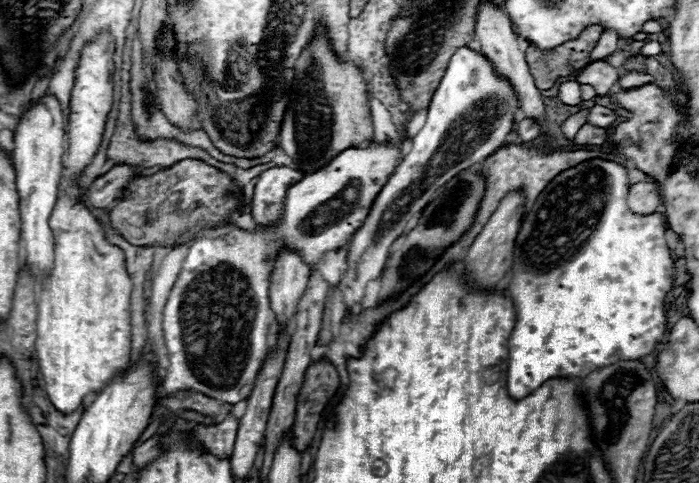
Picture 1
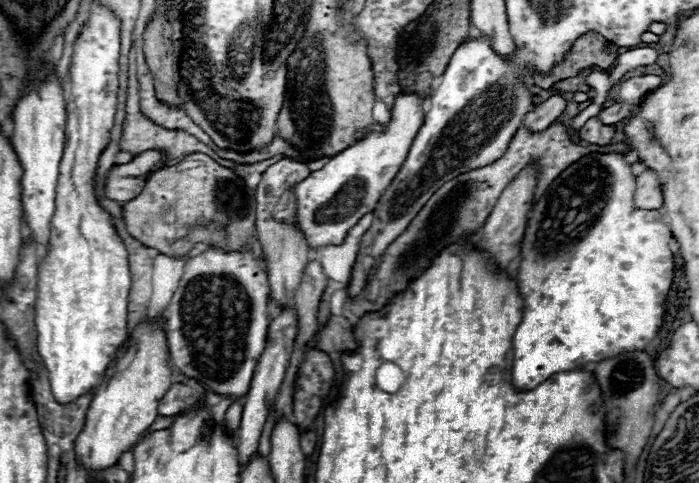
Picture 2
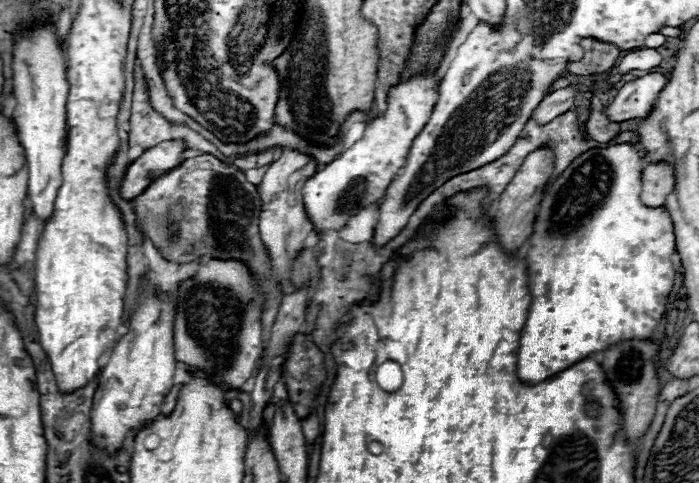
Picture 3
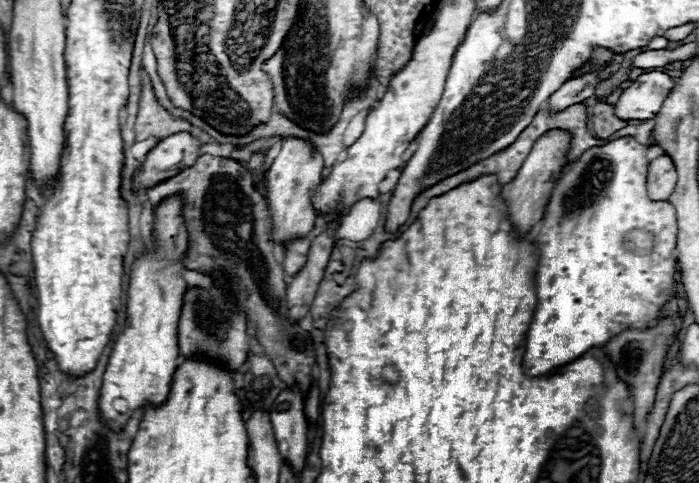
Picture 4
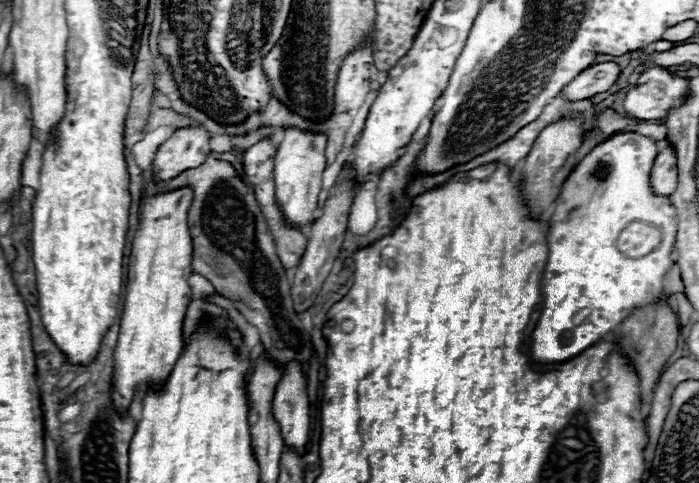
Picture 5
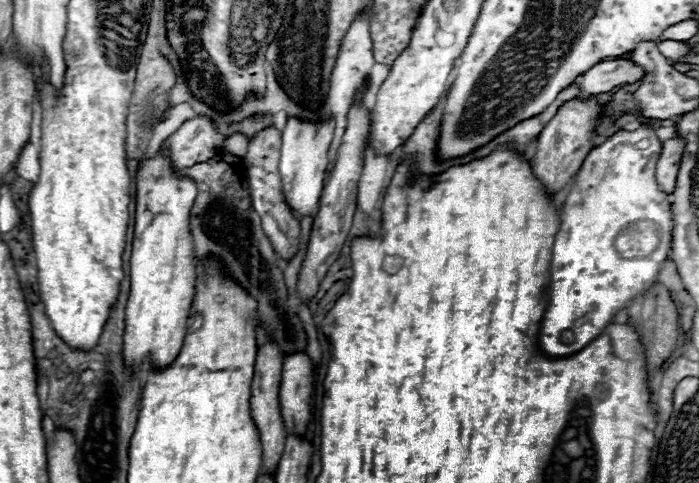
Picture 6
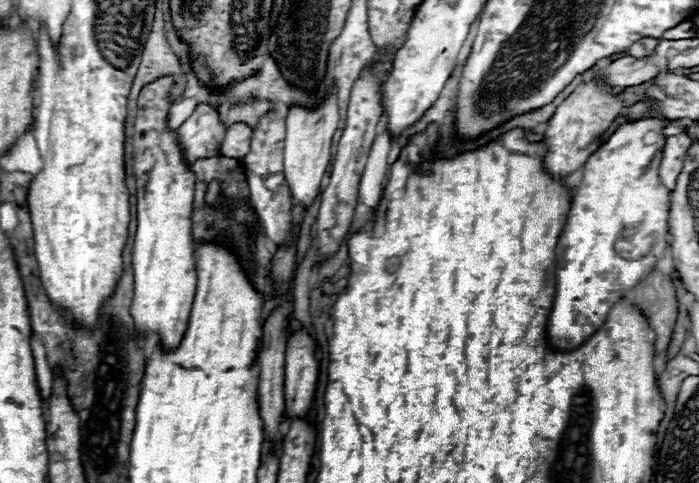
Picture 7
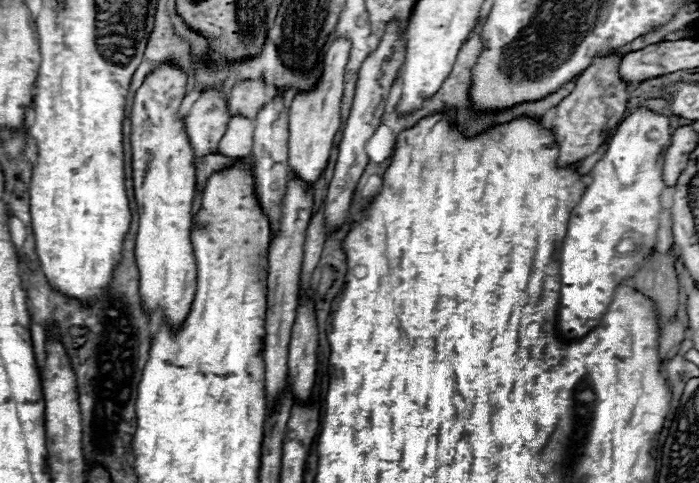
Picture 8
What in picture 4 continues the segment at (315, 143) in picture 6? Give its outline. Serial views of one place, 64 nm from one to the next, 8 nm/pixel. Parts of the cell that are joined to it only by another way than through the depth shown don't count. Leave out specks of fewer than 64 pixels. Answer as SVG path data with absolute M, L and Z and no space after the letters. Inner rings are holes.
M284 138L282 150L274 158L268 170L268 208L272 216L272 240L282 244L292 238L306 236L316 222L316 210L312 206L312 196L322 182L324 158L318 150L314 150L312 142L300 138Z

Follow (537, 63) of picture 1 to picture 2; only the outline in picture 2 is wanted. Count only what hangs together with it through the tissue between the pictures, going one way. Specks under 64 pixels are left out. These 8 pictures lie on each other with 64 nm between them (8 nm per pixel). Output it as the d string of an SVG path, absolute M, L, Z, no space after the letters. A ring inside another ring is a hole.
M588 32L584 36L580 36L574 46L572 52L566 56L564 62L556 64L552 74L548 76L536 76L534 82L538 88L550 88L554 86L558 80L576 76L584 70L592 70L592 68L602 68L608 70L614 60L618 56L618 46L616 44L608 44L600 34L596 32Z

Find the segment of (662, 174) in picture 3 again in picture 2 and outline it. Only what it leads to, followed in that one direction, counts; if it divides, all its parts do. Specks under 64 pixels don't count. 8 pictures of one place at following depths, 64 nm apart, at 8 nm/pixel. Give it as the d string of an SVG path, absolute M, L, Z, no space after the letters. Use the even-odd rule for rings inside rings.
M644 170L636 180L634 204L644 210L658 210L664 204L664 188L654 170Z

